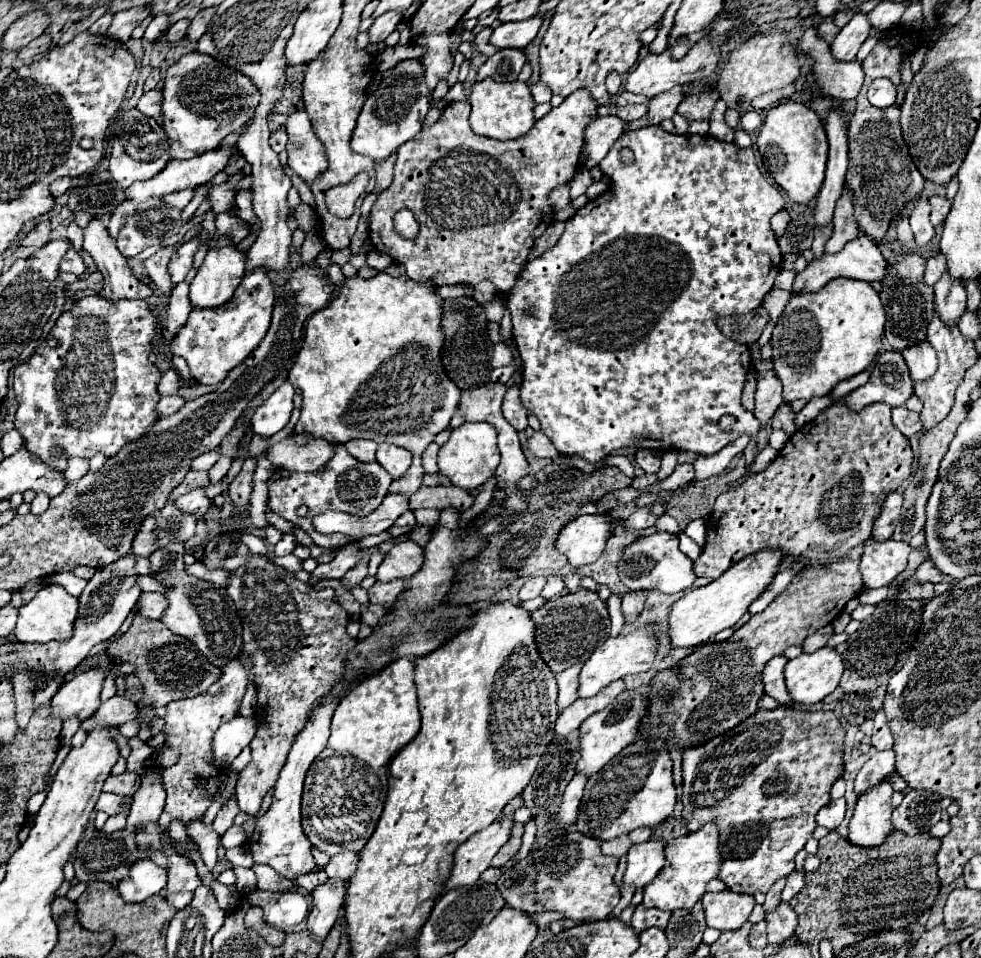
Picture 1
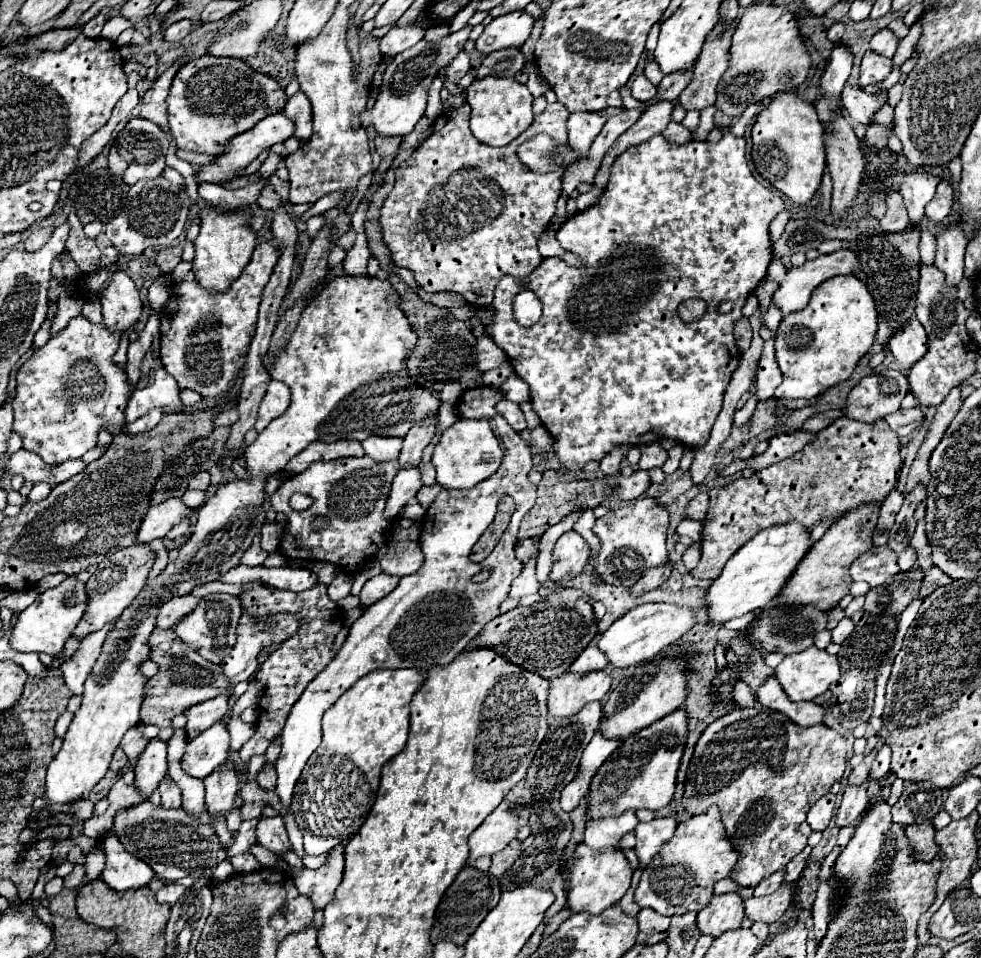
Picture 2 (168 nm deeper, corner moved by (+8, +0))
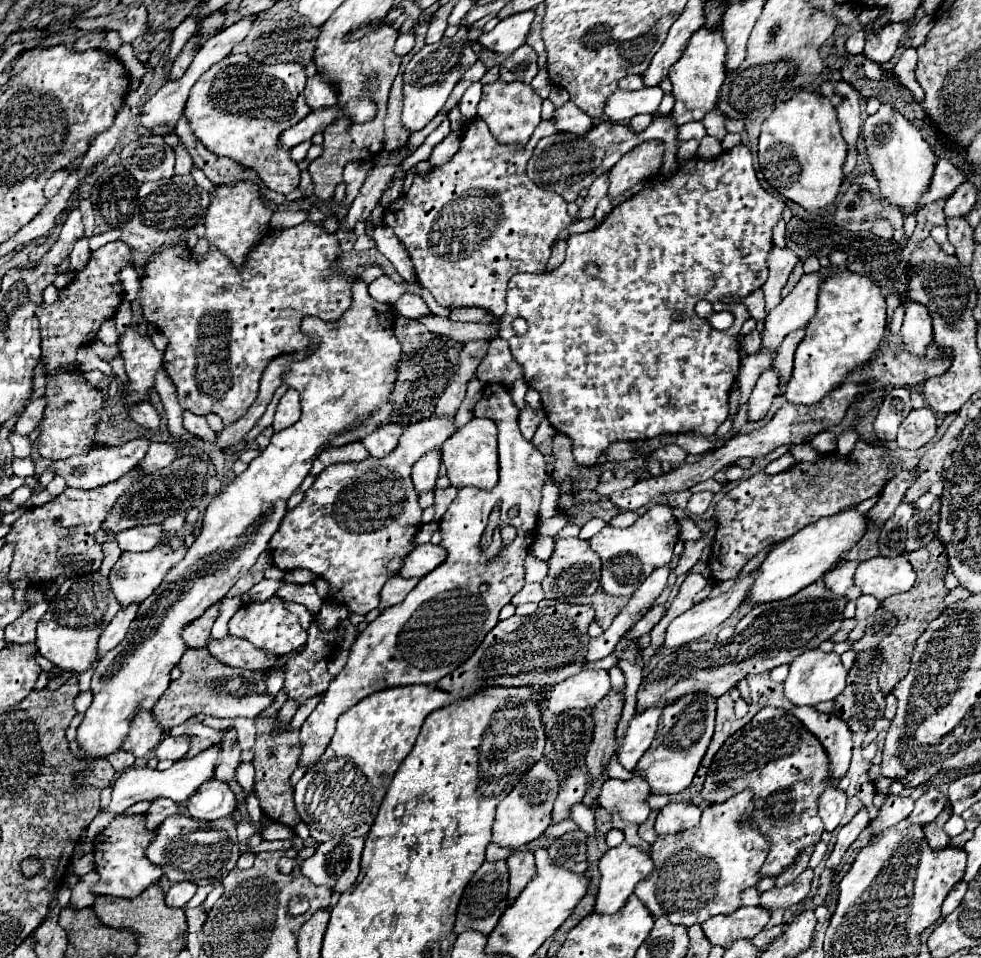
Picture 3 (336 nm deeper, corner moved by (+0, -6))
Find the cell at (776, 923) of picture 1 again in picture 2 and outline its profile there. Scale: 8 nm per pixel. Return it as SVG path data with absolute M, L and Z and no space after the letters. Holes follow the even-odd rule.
M782 884L774 894L764 898L748 898L746 904L746 916L754 922L766 922L772 924L782 918L782 914L788 910L794 898L794 884Z

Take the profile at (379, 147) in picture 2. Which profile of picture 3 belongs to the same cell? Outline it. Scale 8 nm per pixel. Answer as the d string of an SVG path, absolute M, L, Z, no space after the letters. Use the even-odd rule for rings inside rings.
M398 74L394 78L392 88L390 88L388 112L386 112L386 118L384 118L384 126L386 126L384 150L398 150L410 138L410 132L400 122L400 110L402 110L402 74Z

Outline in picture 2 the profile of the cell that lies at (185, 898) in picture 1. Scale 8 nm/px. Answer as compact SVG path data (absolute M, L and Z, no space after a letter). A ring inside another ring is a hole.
M168 884L168 886L164 886L164 888L160 888L158 892L156 892L156 900L158 902L166 902L166 904L174 904L182 894L186 892L186 888L184 886L178 886L178 884Z

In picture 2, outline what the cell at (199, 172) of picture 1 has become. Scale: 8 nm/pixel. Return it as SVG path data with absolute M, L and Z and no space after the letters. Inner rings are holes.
M278 112L278 114L272 114L272 116L266 116L264 120L260 120L262 124L256 124L256 128L252 128L252 132L244 132L240 134L236 140L232 140L232 144L228 144L228 152L216 156L216 162L214 164L208 164L208 166L202 166L202 172L196 174L196 178L200 180L206 180L206 182L214 182L214 184L220 184L222 180L228 180L228 178L234 178L238 170L246 168L252 160L258 158L258 154L262 150L268 150L270 146L278 144L278 142L286 142L294 130L296 130L296 124L292 118L288 118L286 114Z

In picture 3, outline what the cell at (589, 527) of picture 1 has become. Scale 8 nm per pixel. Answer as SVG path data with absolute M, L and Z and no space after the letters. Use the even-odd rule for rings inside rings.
M564 538L556 542L554 554L548 566L550 566L550 572L542 580L542 590L546 598L558 598L560 602L570 602L580 594L594 594L596 588L600 586L600 558L586 540Z

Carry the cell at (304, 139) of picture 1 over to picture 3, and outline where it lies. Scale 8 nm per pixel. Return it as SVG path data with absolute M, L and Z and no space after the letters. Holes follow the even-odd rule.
M318 74L306 82L304 96L306 96L310 110L322 110L322 108L336 104L336 90L328 86L328 82L324 82Z

